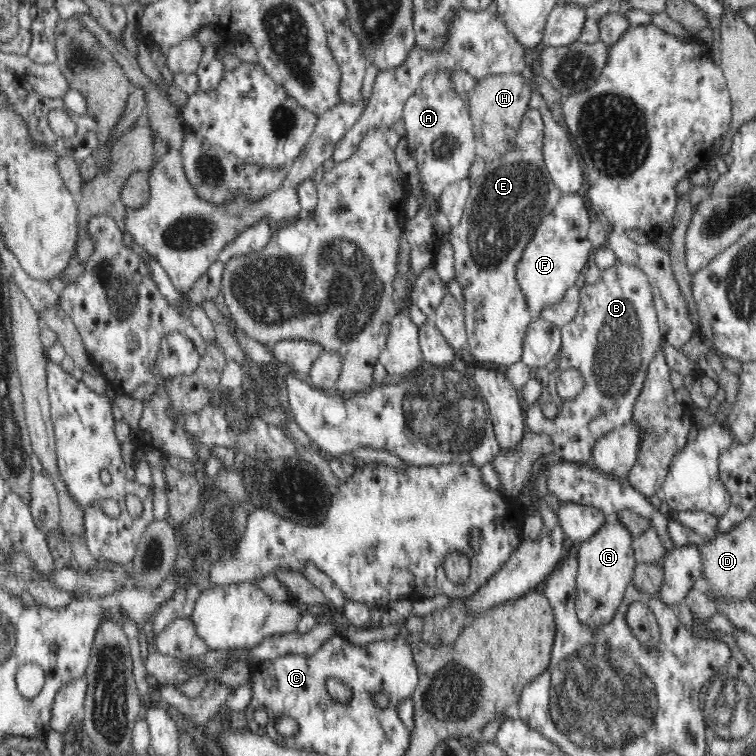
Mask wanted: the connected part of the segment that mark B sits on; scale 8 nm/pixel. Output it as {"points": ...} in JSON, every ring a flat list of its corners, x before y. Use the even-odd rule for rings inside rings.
{"points":[[616,261,614,266,601,271,597,284,585,284,579,288,579,304,574,320,561,326,561,353,556,372,549,377,549,383,538,401,526,412,526,424,532,432,547,434,553,442,553,451,564,461,591,466,592,446,598,438,606,436,612,430,624,426,632,420,632,410,640,390,646,380,652,357,657,353,660,343,664,342,659,326,654,297,650,283,642,268],[566,368,575,368,584,377,584,388,572,400,565,402,557,395,557,374],[553,402,560,409,554,419,548,419,539,410,542,403]]}

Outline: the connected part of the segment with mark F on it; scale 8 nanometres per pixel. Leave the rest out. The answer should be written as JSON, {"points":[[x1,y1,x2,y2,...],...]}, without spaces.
{"points":[[561,193,558,204,538,225,517,264,518,287,526,297,529,310,539,317,540,310,554,307,582,277,588,259,595,251,588,233,590,215,578,193]]}

